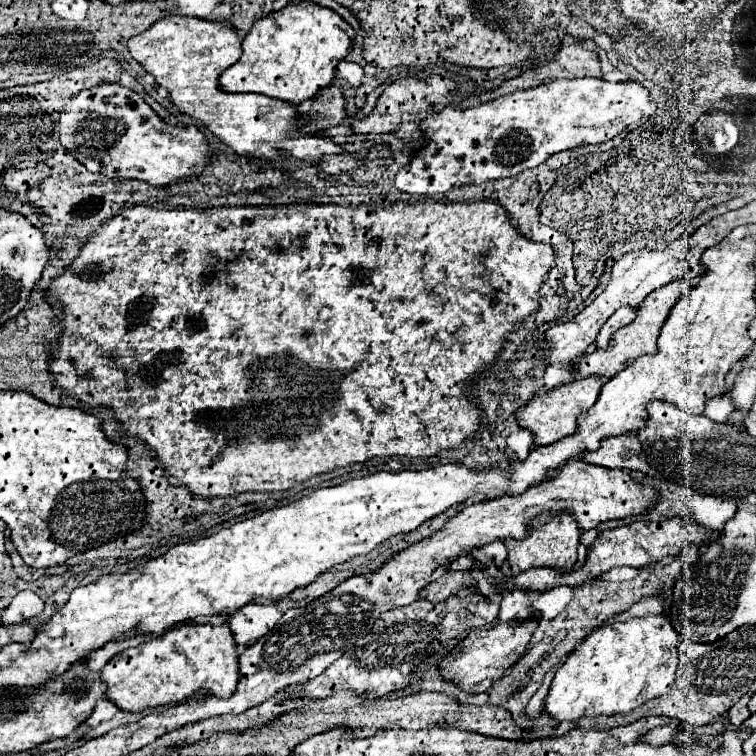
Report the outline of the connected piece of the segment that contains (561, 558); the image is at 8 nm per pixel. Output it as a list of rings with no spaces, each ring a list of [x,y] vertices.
[[[544,512],[544,514],[534,516],[530,526],[532,528],[528,532],[528,538],[522,538],[522,540],[506,538],[504,540],[508,548],[508,564],[510,564],[512,574],[518,574],[518,572],[524,572],[536,566],[554,566],[560,570],[570,570],[576,564],[580,528],[572,512]]]

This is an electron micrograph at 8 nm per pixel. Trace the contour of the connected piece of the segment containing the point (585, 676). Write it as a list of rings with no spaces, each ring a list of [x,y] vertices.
[[[650,614],[626,622],[616,620],[610,626],[596,626],[580,646],[568,654],[544,700],[546,712],[558,720],[560,734],[570,730],[580,716],[630,712],[632,708],[666,694],[678,668],[676,644],[678,634],[666,614]]]

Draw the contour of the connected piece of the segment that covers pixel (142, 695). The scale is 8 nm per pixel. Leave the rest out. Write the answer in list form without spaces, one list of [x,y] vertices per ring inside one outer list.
[[[228,622],[220,626],[208,624],[180,624],[164,634],[136,648],[116,654],[102,670],[108,684],[106,698],[128,712],[142,712],[144,708],[176,704],[184,698],[214,694],[230,698],[240,680],[238,646]]]

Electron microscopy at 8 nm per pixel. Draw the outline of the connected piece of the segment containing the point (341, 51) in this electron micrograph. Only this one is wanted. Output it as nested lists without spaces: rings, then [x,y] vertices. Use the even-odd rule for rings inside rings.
[[[314,2],[286,4],[278,12],[254,20],[250,32],[242,40],[240,60],[232,68],[224,70],[224,74],[220,76],[220,86],[226,92],[258,92],[264,96],[286,100],[290,104],[300,104],[308,98],[314,98],[318,90],[326,88],[332,82],[336,66],[340,60],[348,56],[352,40],[354,40],[354,28],[334,10],[318,6]]]

